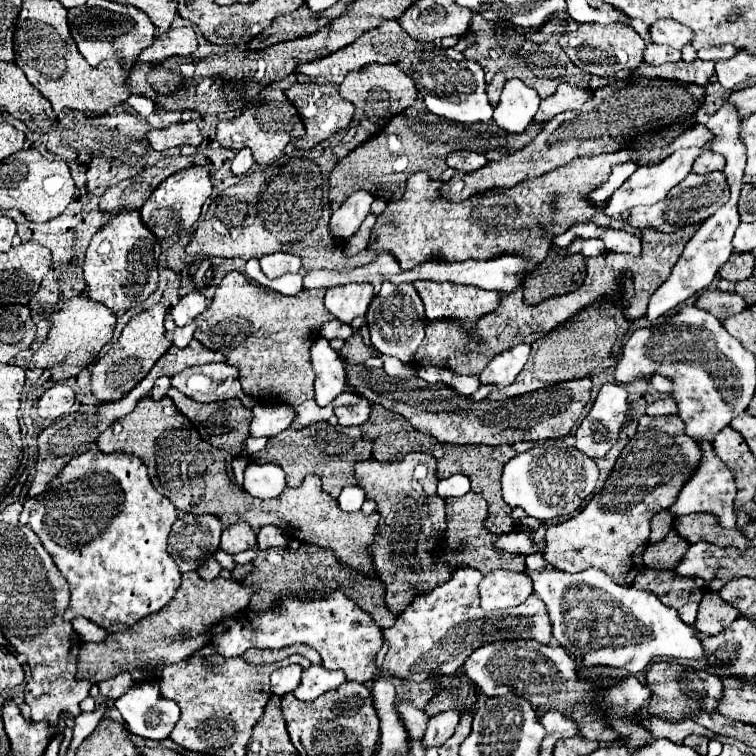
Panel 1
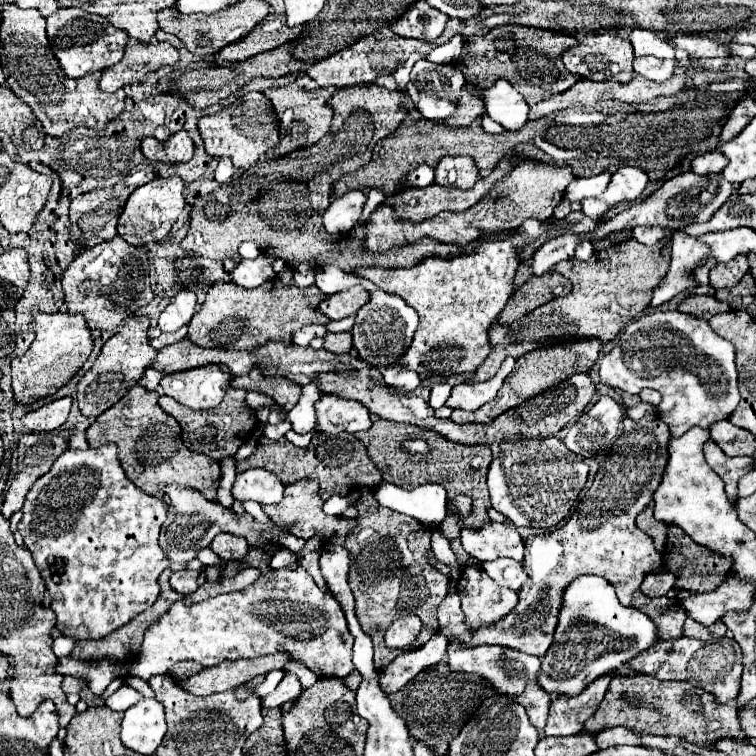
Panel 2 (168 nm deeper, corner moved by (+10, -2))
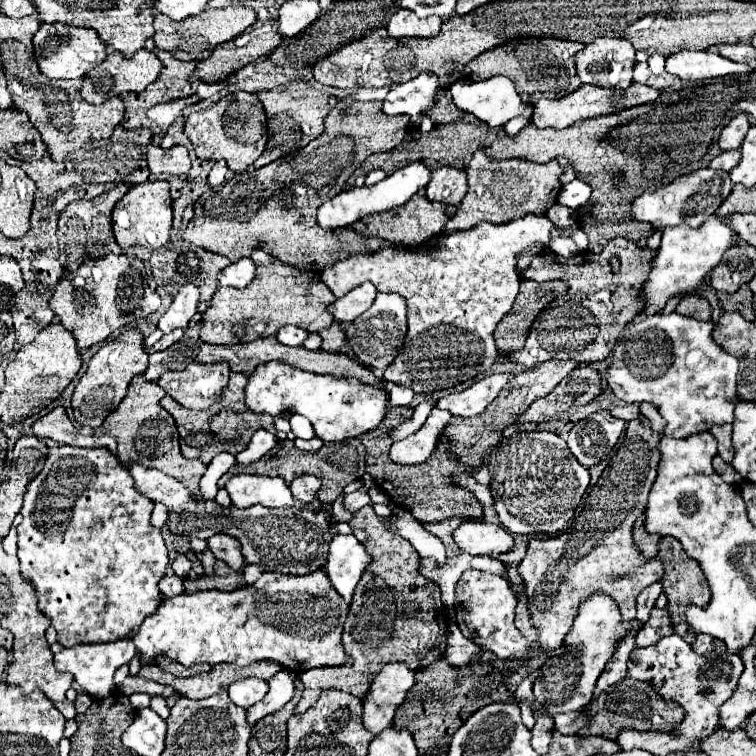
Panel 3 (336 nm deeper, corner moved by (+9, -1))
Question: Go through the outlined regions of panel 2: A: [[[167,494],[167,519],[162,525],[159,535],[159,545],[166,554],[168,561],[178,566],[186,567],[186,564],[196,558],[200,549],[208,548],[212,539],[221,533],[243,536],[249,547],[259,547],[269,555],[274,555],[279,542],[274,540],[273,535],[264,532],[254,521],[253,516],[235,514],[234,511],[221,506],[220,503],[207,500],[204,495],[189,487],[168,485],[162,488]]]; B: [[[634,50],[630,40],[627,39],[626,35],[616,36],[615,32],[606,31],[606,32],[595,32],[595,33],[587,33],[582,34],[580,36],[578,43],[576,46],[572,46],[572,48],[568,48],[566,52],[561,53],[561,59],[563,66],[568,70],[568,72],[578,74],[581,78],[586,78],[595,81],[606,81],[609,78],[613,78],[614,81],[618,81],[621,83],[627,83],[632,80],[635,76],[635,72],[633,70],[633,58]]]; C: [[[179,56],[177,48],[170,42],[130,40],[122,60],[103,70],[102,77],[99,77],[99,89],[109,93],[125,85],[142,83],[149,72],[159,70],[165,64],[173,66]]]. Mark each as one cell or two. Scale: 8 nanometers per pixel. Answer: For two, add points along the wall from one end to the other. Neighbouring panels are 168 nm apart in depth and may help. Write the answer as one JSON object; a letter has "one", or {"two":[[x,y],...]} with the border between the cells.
{"A":"one","B":"one","C":"one"}

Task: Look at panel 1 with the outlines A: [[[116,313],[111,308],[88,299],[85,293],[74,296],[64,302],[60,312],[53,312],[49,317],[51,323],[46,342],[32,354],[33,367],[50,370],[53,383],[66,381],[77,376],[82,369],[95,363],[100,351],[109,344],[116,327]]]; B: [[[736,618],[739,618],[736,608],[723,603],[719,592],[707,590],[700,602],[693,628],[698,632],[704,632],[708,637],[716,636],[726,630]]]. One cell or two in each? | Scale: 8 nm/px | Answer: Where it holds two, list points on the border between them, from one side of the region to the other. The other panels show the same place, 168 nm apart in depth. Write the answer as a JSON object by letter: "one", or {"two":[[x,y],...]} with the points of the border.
{"A":"one","B":"one"}

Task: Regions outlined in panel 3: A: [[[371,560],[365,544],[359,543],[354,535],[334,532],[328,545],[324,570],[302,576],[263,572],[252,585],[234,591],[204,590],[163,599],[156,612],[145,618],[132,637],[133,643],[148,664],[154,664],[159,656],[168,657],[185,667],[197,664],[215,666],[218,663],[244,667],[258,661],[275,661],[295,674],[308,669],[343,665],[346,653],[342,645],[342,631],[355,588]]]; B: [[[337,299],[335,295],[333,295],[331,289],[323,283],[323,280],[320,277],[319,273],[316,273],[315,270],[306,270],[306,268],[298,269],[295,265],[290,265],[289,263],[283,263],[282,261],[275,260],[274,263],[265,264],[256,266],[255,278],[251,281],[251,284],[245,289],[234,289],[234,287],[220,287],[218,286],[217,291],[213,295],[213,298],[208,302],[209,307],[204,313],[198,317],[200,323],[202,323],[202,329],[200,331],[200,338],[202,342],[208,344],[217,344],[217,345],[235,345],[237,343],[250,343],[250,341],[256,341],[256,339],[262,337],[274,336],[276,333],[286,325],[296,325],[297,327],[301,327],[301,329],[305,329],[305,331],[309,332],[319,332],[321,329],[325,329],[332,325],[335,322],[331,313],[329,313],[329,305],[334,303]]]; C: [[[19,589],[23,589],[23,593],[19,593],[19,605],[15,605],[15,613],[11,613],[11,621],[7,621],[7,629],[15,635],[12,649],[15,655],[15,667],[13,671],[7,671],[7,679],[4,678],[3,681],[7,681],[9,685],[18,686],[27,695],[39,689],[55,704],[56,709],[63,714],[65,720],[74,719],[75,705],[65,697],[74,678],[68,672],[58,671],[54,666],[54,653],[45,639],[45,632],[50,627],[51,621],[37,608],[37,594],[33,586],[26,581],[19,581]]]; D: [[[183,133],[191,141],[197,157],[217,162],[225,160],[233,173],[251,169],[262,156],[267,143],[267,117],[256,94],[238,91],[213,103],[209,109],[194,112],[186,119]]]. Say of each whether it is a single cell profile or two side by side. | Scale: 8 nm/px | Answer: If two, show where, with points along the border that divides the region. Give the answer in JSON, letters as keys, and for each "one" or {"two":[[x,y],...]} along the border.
{"A":{"two":[[324,570],[335,591],[349,604]]},"B":"one","C":"one","D":"one"}

